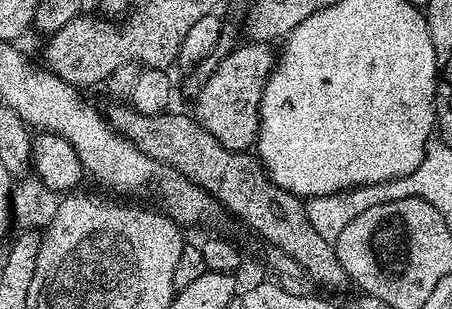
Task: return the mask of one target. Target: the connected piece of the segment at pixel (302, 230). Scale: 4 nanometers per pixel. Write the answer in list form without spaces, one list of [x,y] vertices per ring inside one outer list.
[[[114,103],[114,106],[106,111],[106,117],[113,128],[122,137],[128,138],[138,150],[144,151],[150,158],[156,159],[167,168],[176,170],[194,185],[200,186],[221,208],[223,206],[228,209],[236,218],[268,241],[266,243],[271,248],[280,249],[286,255],[291,255],[292,259],[300,263],[302,269],[309,275],[315,286],[320,285],[332,291],[340,291],[347,286],[349,287],[349,277],[335,253],[333,242],[321,238],[313,229],[312,223],[308,220],[305,202],[293,193],[286,192],[279,185],[272,183],[257,156],[249,152],[234,152],[223,147],[218,140],[208,134],[208,131],[204,131],[200,127],[198,121],[191,114],[186,113],[184,115],[174,112],[167,111],[157,113],[156,116],[148,116],[136,111],[129,104]]]

